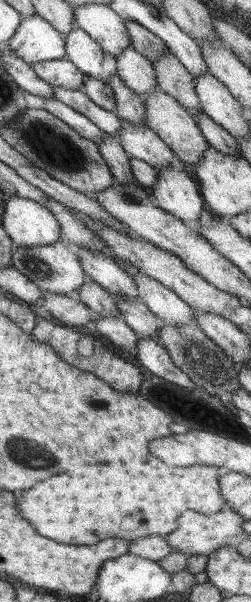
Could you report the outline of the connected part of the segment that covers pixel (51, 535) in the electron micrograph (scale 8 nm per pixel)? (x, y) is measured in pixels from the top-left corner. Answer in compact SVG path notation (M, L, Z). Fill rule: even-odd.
M149 457L149 463L135 463L135 461L133 461L133 463L113 463L113 465L95 463L95 465L87 465L83 471L77 469L77 473L73 473L73 475L69 475L69 473L53 475L53 477L49 477L47 481L35 485L33 489L25 491L20 498L17 497L17 510L21 512L21 516L23 516L25 520L31 523L31 526L36 529L39 535L45 535L45 538L47 539L53 539L58 543L63 543L64 545L69 546L94 545L103 539L109 540L124 538L127 541L131 541L141 537L148 537L149 535L169 536L173 531L175 531L175 529L177 529L177 518L179 518L183 512L193 510L210 516L226 507L225 498L223 498L223 494L221 494L221 490L219 490L219 479L219 468L217 466L198 465L189 467L171 467L161 461L161 459L157 459L157 457Z

